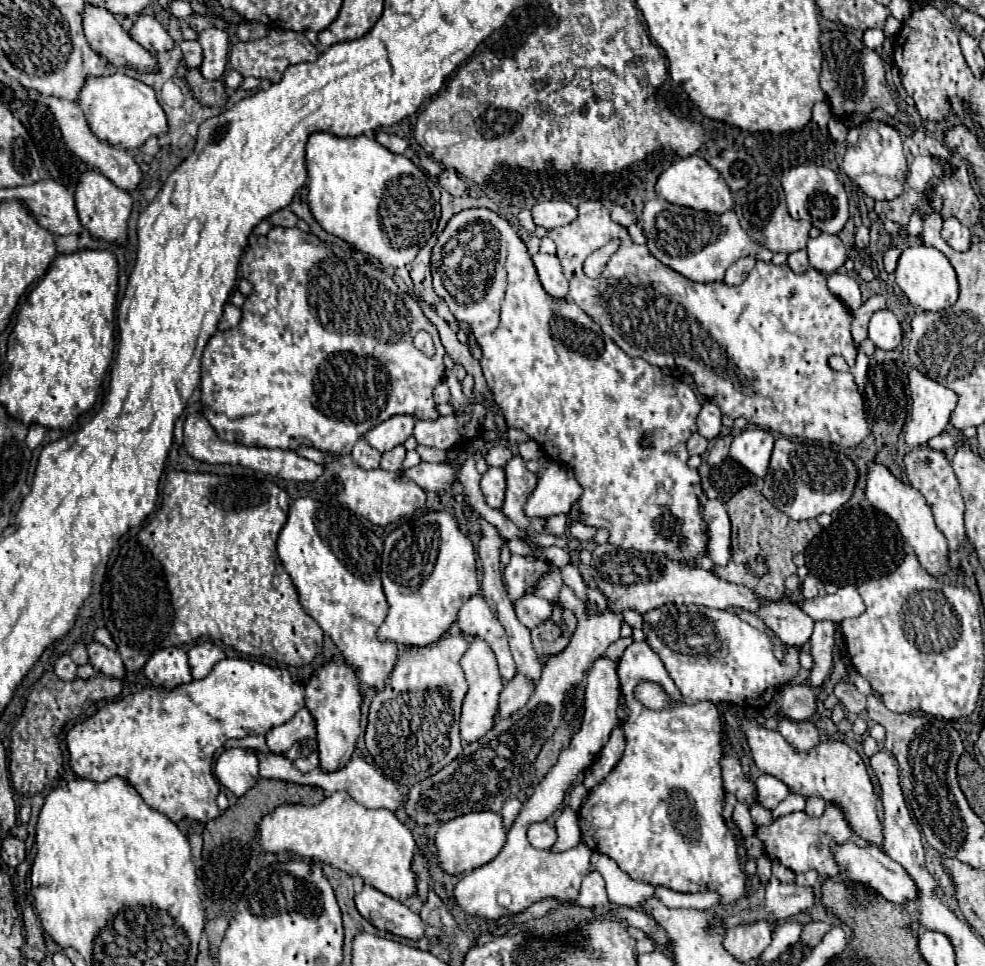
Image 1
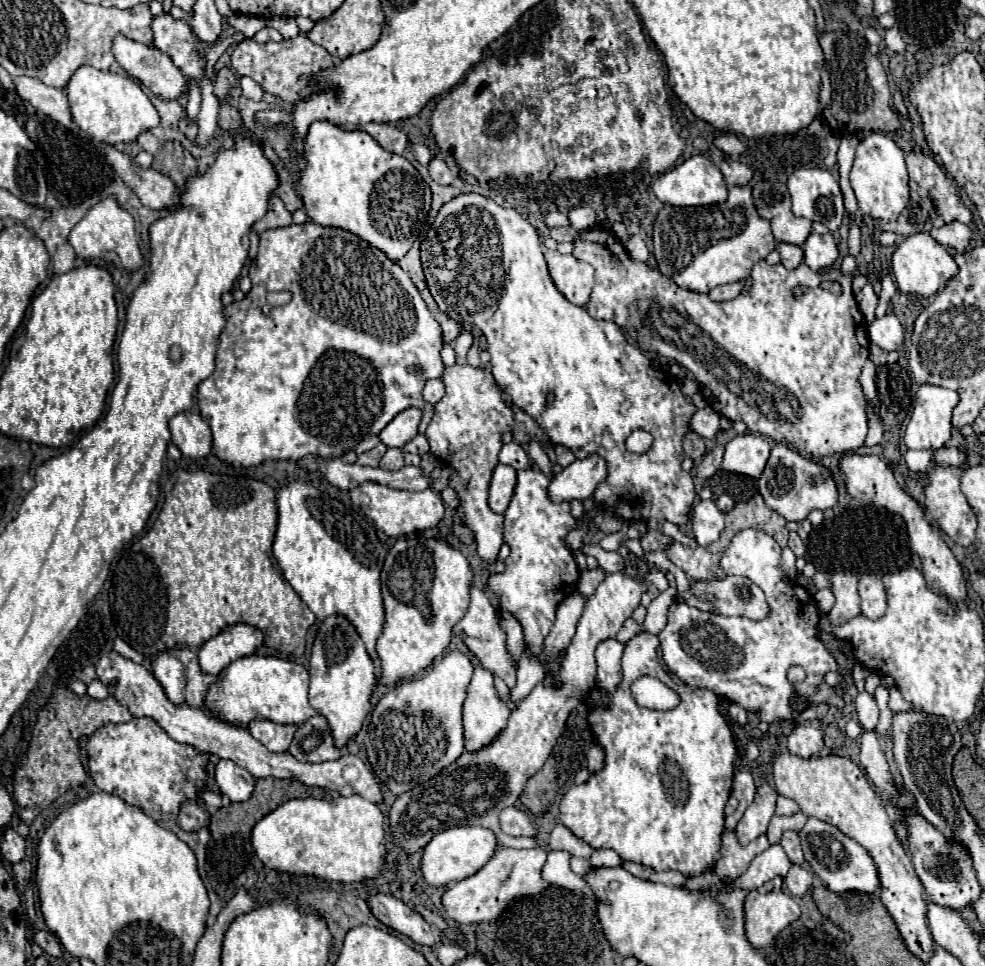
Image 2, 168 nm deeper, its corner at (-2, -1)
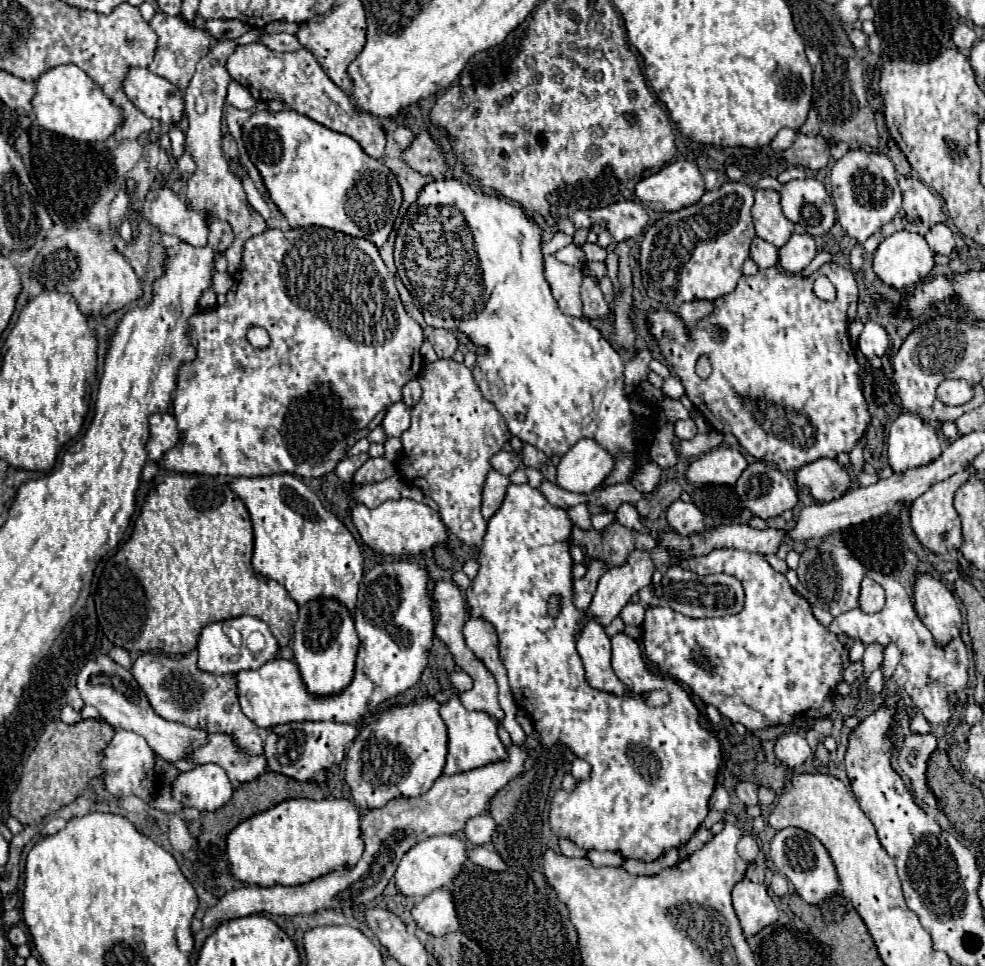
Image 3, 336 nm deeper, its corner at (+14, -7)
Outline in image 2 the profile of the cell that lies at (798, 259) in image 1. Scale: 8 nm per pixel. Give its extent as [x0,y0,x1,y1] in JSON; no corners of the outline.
[778,242,804,270]

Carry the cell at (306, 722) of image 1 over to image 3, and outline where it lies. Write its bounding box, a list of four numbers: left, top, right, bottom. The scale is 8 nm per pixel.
[190,734,266,782]

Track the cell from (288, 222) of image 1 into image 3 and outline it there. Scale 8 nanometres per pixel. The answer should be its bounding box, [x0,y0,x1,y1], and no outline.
[184,40,268,274]

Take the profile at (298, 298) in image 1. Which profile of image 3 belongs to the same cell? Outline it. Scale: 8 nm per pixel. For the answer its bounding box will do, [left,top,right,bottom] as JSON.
[162,226,424,478]

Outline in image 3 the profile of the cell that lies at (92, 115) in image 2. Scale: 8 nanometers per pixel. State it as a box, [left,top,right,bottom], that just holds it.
[32,64,124,142]

